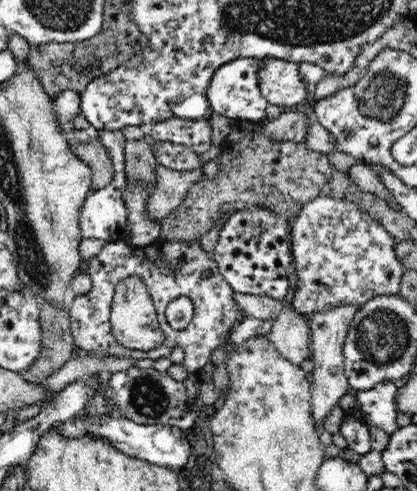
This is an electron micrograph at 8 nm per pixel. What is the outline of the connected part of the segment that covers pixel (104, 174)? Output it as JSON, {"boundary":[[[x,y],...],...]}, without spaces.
{"boundary":[[[91,136],[89,141],[81,142],[80,145],[77,145],[74,153],[91,168],[92,179],[90,191],[94,192],[100,187],[105,187],[112,180],[114,167],[109,154],[107,154],[107,147],[104,142]]]}

